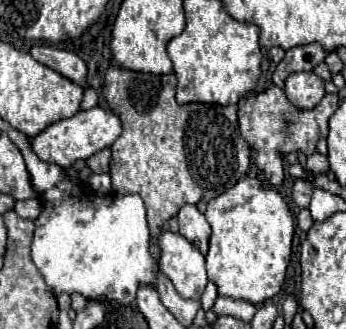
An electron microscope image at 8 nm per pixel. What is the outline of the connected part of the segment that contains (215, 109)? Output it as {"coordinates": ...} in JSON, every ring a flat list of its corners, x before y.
{"coordinates":[[109,66,105,72,103,96,109,108,121,118,123,132,111,144,109,176,115,194,139,194,147,208,147,222,155,238,161,226,179,212,185,204,197,204,201,198,211,200,217,194,237,184,249,170,251,148,239,132,237,106,217,104,177,104,175,100,175,74,145,74,119,66]]}

